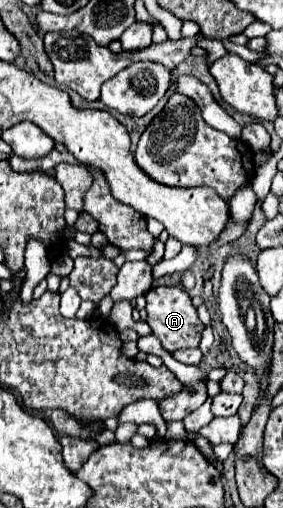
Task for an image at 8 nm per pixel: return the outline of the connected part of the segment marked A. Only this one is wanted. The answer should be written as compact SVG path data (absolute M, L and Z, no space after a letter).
M155 287L145 293L147 299L147 323L153 329L153 335L161 341L163 349L173 353L175 349L197 347L201 341L201 331L205 329L197 317L195 307L191 305L191 297L181 287Z

